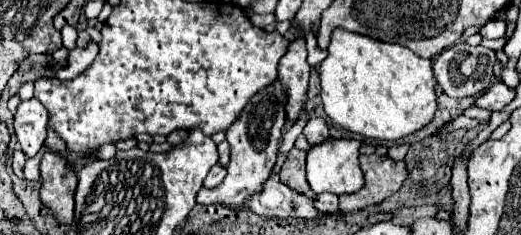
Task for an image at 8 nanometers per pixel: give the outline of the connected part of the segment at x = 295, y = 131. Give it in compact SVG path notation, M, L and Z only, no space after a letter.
M306 112L302 114L299 118L282 136L282 145L279 149L277 161L272 169L271 175L279 173L285 159L287 158L287 153L292 149L294 143L299 135L302 134L303 128L307 124L309 117Z

